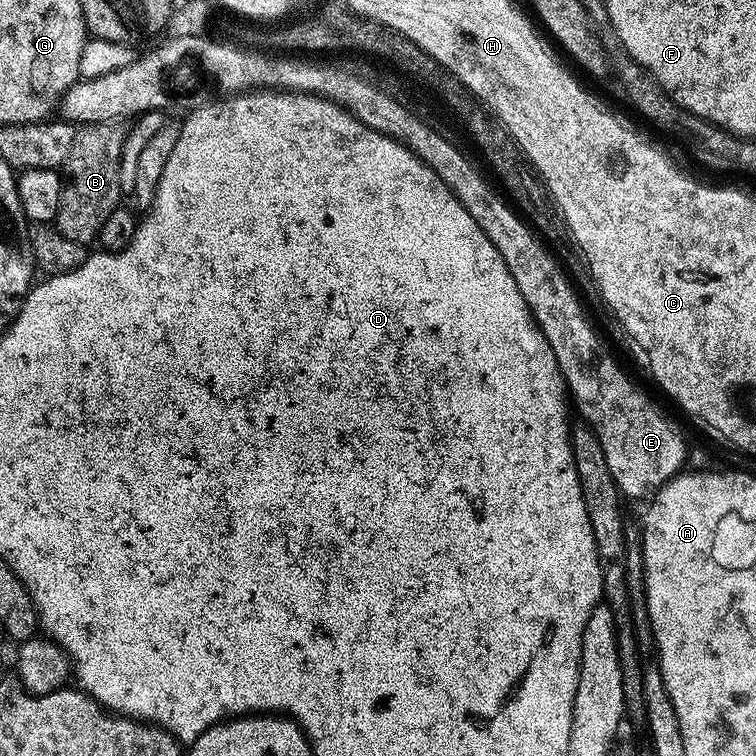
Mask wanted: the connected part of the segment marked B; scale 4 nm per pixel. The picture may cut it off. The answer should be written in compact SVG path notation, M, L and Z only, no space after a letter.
M116 122L79 125L74 134L74 142L70 146L70 154L62 166L62 172L66 179L60 190L60 205L54 226L62 234L66 234L66 238L74 238L74 242L85 246L91 245L91 240L93 243L99 237L102 222L106 222L106 218L110 218L112 211L121 203L120 159L122 158L122 146L126 132L123 127L120 129L120 126Z

